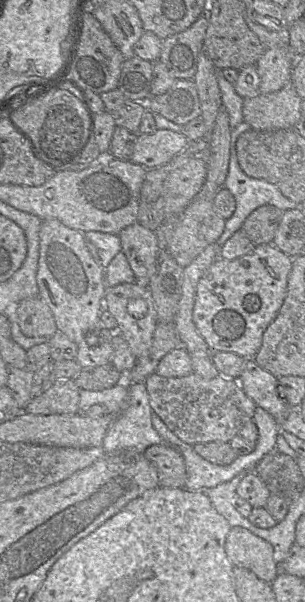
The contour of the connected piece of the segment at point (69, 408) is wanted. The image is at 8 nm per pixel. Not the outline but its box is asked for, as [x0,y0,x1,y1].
[24,380,80,414]

